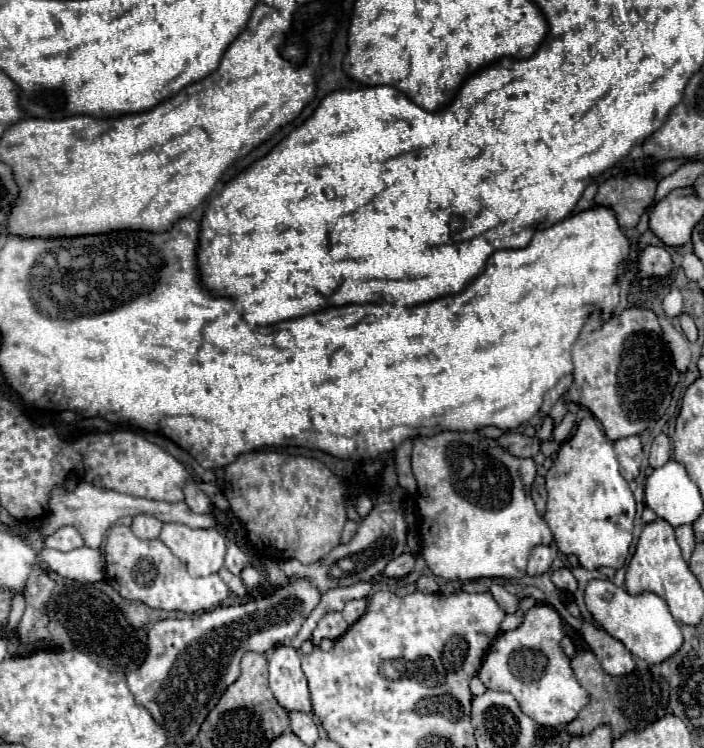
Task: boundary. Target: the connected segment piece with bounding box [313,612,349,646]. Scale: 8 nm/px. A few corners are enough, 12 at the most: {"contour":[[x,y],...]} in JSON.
{"contour":[[339,612],[321,618],[313,632],[313,644],[323,638],[337,640],[349,624]]}

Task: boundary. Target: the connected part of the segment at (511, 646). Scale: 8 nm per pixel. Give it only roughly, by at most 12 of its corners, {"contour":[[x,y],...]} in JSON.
{"contour":[[549,604],[497,634],[477,676],[537,724],[569,724],[591,696]]}

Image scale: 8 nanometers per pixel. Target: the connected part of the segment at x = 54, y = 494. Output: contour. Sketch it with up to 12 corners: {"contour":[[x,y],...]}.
{"contour":[[81,482],[49,494],[43,530],[75,526],[99,548],[107,528],[137,514],[213,528],[211,516]]}

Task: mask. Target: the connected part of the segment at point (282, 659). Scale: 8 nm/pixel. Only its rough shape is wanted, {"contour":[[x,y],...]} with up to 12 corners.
{"contour":[[291,646],[269,654],[269,686],[287,712],[311,712]]}

